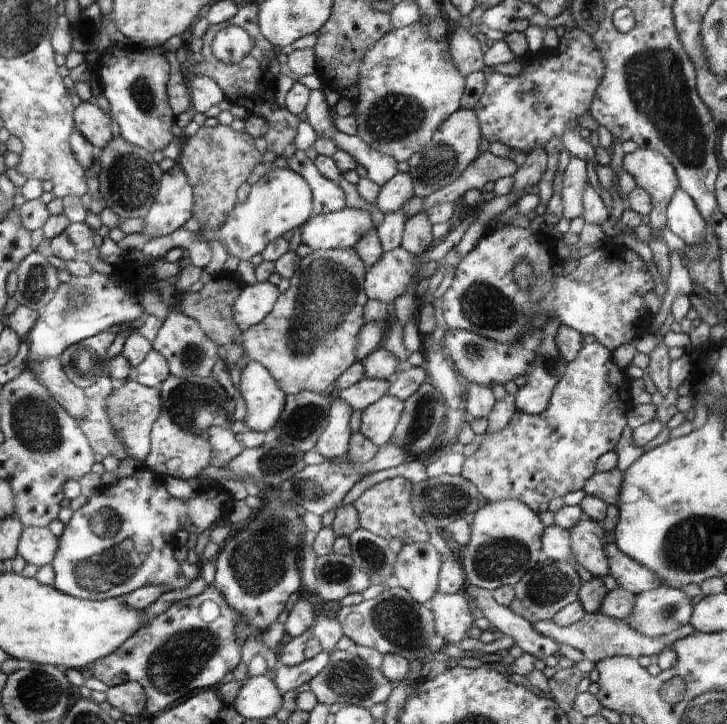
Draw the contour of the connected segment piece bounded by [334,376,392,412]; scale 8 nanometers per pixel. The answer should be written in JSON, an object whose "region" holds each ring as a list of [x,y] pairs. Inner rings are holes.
{"region":[[[366,376],[361,382],[353,387],[335,392],[335,396],[340,398],[353,411],[364,411],[367,407],[377,403],[388,394],[392,386],[386,379],[372,379]]]}

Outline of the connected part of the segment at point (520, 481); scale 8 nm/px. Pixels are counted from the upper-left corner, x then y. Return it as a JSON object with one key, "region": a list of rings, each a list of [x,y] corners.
{"region":[[[597,341],[583,344],[576,358],[570,361],[570,372],[565,374],[566,380],[558,384],[558,392],[554,392],[554,400],[549,401],[549,408],[544,413],[530,415],[517,408],[503,430],[485,433],[478,438],[479,450],[465,460],[461,476],[472,482],[487,502],[515,499],[540,515],[549,510],[553,499],[584,488],[596,474],[597,461],[606,452],[615,451],[620,443],[620,434],[626,426],[626,404],[630,404],[628,388],[632,380],[628,380],[624,370],[613,362],[612,352]]]}

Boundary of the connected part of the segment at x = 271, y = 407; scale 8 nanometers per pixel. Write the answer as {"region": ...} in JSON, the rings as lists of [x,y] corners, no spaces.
{"region":[[[251,361],[242,371],[240,390],[248,409],[245,425],[269,436],[286,408],[288,394],[264,365]]]}

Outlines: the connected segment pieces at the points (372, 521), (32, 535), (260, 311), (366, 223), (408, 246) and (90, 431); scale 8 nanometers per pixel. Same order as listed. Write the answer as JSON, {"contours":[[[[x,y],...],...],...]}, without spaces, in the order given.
{"contours":[[[[400,476],[368,488],[352,503],[359,515],[359,527],[388,542],[400,538],[403,545],[429,543],[431,535],[428,534],[428,526],[424,526],[424,522],[415,513],[411,503],[412,494],[412,484]]],[[[25,527],[19,547],[20,555],[42,569],[56,561],[61,538],[49,527]]],[[[269,281],[258,282],[254,286],[243,284],[233,307],[235,322],[241,331],[262,323],[262,320],[273,311],[279,298],[277,286]]],[[[345,207],[334,213],[312,216],[304,224],[302,243],[312,251],[355,249],[373,228],[371,212]]],[[[424,211],[408,218],[405,223],[401,246],[416,257],[422,255],[436,243],[433,240],[431,227],[430,220]]],[[[98,378],[98,381],[85,390],[87,393],[87,412],[85,418],[79,420],[82,431],[90,436],[94,451],[100,456],[114,456],[120,460],[127,457],[121,441],[109,424],[106,400],[113,392],[112,379]]]]}

